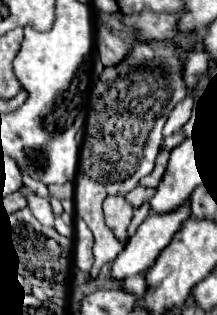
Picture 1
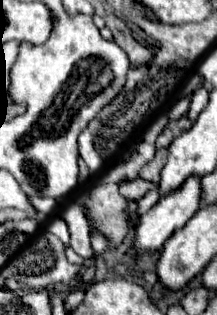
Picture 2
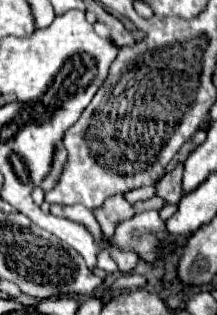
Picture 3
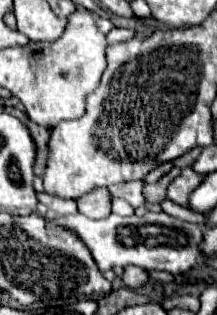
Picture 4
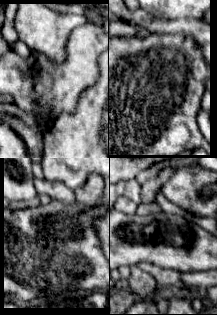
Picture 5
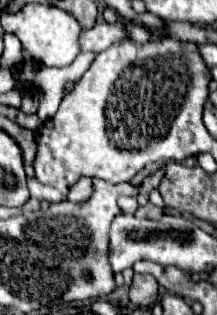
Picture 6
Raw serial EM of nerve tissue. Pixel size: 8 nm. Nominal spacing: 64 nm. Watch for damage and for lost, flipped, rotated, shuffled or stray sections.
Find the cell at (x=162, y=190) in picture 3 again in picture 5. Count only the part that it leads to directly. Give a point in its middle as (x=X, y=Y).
(x=150, y=189)

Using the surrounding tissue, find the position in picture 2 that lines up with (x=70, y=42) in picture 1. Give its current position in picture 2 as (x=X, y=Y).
(x=65, y=47)

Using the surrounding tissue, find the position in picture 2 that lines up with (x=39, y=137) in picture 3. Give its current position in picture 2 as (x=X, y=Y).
(x=52, y=147)

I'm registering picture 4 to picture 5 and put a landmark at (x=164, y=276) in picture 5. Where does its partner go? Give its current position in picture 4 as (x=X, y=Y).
(x=163, y=277)

